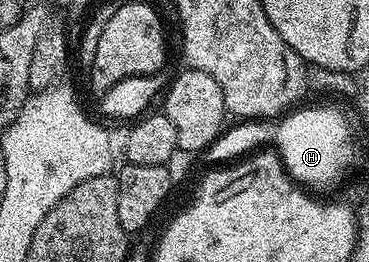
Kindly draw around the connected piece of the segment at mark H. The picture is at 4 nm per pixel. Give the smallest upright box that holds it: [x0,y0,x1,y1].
[204,106,352,192]

